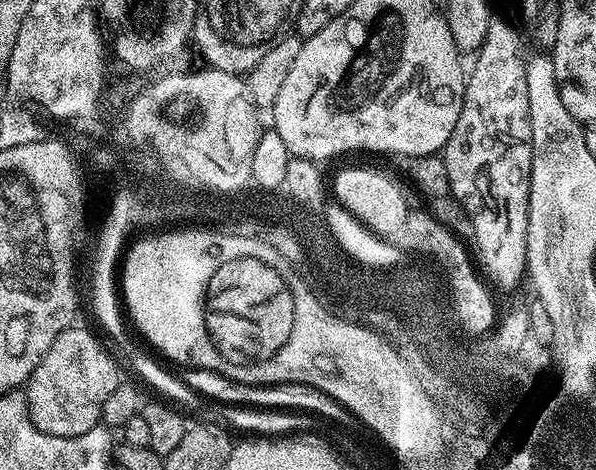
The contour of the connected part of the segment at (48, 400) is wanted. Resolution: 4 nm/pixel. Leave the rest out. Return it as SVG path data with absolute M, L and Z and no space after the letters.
M72 324L49 344L49 352L25 384L27 415L38 430L49 436L81 436L100 425L102 406L120 381L110 352L89 331Z

